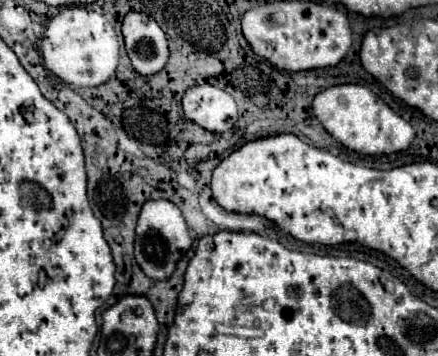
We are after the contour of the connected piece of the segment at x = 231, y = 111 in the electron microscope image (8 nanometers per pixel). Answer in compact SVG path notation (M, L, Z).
M211 84L188 89L182 106L188 120L209 132L227 132L237 122L237 104L231 94Z

